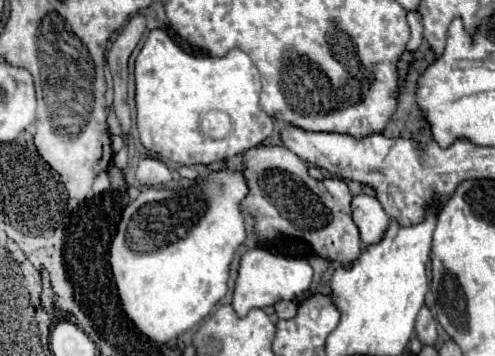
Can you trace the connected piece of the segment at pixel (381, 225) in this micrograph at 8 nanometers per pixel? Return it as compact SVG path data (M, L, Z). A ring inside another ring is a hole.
M354 195L352 199L352 219L360 229L360 239L364 247L380 243L384 231L390 225L388 215L384 213L380 201L372 195Z

